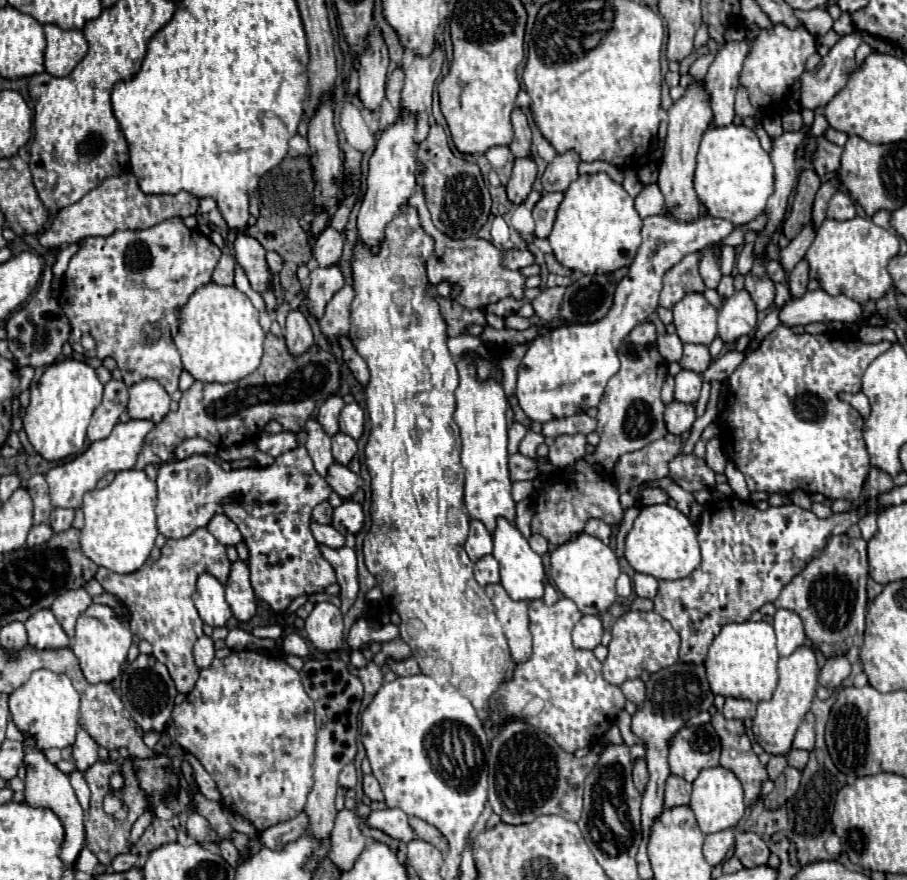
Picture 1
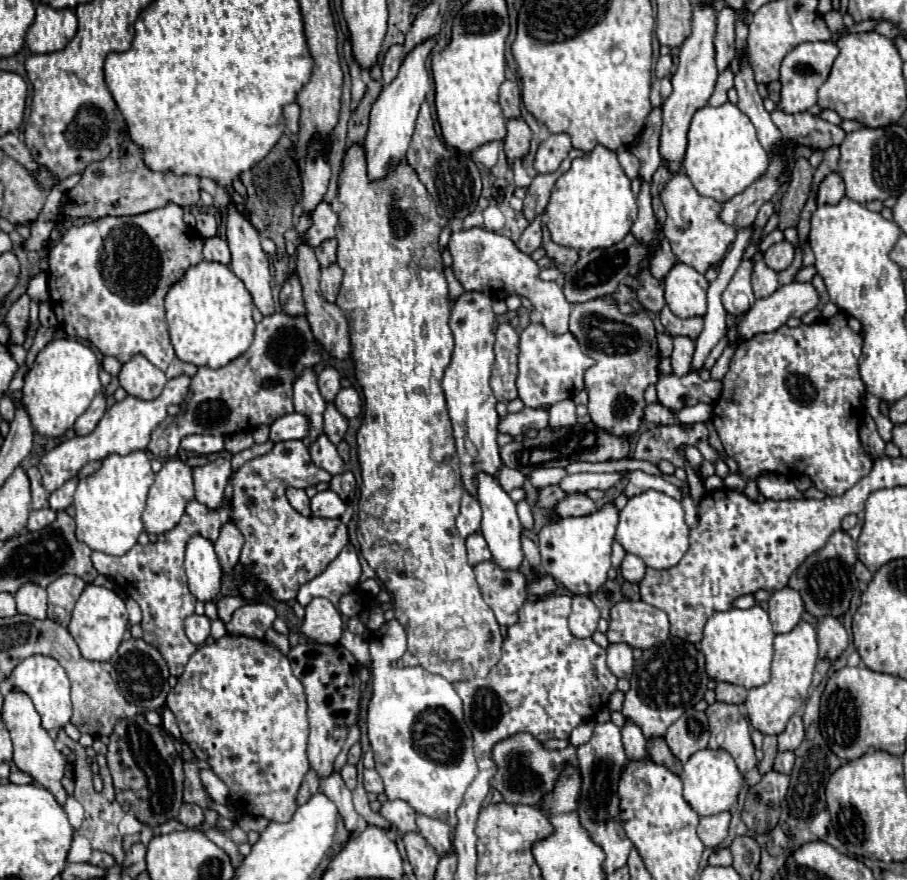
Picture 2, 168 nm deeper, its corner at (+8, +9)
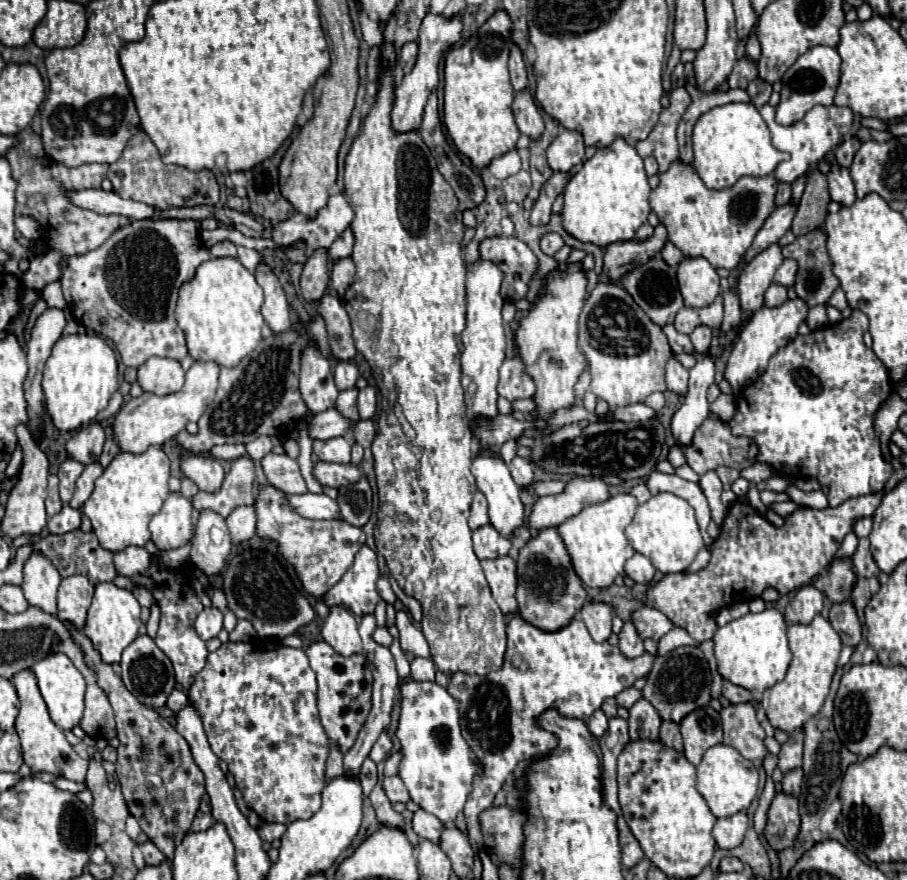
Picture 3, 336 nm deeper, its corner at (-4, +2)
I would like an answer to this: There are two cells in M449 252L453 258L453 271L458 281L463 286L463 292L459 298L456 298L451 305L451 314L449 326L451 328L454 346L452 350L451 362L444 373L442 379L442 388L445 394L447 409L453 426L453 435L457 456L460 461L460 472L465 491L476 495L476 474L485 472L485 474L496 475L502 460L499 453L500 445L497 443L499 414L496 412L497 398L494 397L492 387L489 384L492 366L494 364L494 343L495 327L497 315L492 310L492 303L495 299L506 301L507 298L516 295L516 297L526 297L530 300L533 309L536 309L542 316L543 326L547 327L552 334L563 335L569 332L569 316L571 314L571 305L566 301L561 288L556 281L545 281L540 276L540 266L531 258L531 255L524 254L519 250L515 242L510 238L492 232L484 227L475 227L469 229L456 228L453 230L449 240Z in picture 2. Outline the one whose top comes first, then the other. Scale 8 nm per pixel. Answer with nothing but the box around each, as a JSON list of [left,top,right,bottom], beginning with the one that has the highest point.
[[449,227,571,335],[442,292,502,495]]

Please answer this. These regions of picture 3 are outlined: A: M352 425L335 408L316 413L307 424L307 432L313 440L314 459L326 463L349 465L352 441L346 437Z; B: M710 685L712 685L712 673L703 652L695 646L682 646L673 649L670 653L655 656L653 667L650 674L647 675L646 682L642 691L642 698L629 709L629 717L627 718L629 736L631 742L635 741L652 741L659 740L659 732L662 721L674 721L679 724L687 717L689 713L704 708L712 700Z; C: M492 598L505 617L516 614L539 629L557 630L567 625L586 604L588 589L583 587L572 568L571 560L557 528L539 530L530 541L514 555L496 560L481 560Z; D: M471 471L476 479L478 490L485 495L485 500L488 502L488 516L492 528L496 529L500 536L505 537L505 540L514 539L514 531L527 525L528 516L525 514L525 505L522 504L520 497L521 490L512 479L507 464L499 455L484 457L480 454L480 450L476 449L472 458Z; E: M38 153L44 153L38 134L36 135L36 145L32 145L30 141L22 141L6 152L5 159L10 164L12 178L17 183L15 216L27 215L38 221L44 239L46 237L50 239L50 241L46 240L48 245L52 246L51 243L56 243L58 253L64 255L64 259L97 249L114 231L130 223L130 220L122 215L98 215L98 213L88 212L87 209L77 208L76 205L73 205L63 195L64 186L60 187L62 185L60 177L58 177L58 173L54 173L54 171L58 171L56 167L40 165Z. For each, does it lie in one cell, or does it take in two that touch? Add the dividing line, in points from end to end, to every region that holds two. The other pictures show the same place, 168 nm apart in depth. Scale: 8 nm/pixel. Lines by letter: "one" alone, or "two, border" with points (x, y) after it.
A: two, border (345, 436), (340, 435), (325, 440), (313, 440)
B: two, border (642, 698), (653, 707), (662, 720)
C: two, border (515, 556), (518, 578), (515, 599), (518, 605), (518, 613)
D: one
E: one

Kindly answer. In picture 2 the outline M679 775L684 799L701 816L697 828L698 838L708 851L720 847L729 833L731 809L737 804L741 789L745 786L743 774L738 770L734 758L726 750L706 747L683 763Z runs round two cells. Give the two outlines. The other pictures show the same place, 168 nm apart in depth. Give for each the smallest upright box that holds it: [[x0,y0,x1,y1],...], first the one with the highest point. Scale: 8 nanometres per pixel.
[[679,747,745,817],[697,811,731,850]]

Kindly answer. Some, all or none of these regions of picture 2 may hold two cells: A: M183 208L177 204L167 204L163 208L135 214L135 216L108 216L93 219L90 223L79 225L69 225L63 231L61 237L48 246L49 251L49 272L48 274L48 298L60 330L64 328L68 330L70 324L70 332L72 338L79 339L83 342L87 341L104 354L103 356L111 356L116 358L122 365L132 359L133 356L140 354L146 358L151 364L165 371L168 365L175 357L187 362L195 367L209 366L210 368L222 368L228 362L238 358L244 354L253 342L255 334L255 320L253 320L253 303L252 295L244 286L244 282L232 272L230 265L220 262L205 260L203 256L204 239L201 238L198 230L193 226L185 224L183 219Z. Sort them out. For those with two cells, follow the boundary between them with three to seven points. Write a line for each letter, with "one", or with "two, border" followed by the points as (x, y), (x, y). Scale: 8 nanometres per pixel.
A: two, border (204, 260), (202, 259), (192, 265), (165, 293), (164, 316), (175, 356)

